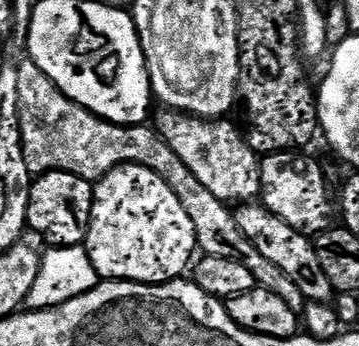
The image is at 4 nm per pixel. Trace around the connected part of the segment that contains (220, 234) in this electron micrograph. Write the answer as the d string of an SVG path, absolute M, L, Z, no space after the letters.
M30 57L24 58L17 69L17 97L25 165L29 165L32 176L46 175L48 171L68 171L82 179L98 181L126 163L139 162L145 165L145 169L153 169L153 173L162 177L169 189L177 193L177 201L185 205L185 213L189 213L189 221L193 221L198 250L203 255L241 261L241 265L253 273L258 286L264 287L279 303L289 305L297 313L302 312L305 300L301 289L297 289L297 285L293 285L273 261L257 253L245 233L241 233L232 208L213 197L213 193L209 193L209 189L185 169L185 161L169 149L154 126L126 127L94 115L74 103Z

